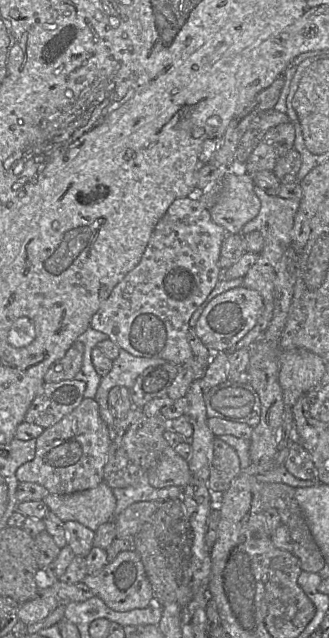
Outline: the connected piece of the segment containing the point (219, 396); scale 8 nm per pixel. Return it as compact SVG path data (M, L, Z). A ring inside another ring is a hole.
M227 378L205 390L204 400L208 417L246 423L251 427L260 420L260 397L250 383Z

